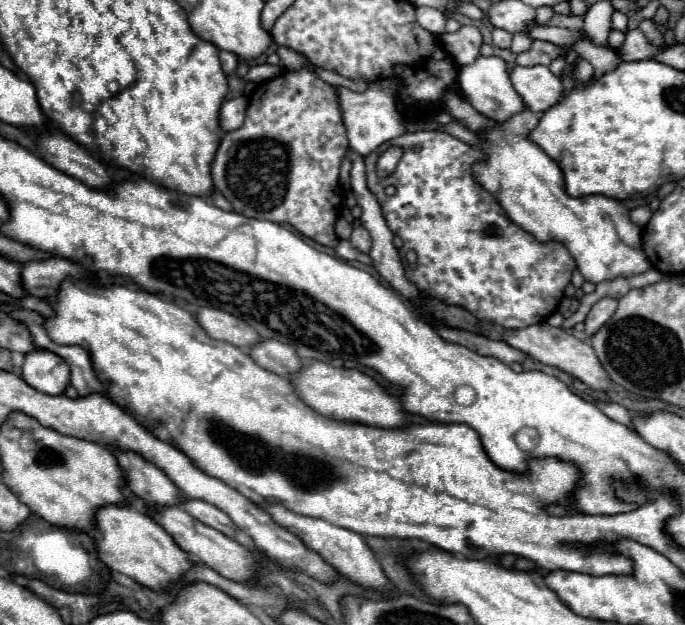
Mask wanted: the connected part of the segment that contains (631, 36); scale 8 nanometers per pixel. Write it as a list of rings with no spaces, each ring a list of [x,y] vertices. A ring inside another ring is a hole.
[[[635,28],[635,30],[629,30],[625,34],[625,42],[623,42],[623,46],[619,50],[615,50],[615,54],[621,60],[647,60],[647,58],[651,58],[653,54],[657,54],[658,51],[665,47],[649,44],[645,34],[639,28]]]

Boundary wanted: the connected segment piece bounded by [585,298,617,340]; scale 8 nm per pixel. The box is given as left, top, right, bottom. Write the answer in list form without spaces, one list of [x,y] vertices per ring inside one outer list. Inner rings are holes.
[[[601,298],[597,304],[593,304],[591,312],[585,318],[585,334],[587,334],[587,340],[601,326],[605,326],[611,320],[611,316],[613,316],[615,310],[617,310],[617,300],[613,300],[613,298]]]

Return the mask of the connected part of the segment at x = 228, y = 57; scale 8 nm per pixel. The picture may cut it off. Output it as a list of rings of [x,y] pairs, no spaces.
[[[221,50],[221,52],[219,52],[219,58],[221,58],[223,72],[225,72],[225,74],[233,74],[233,72],[235,72],[235,68],[237,68],[239,56],[237,56],[237,54],[233,54],[233,52],[225,52],[225,50]]]

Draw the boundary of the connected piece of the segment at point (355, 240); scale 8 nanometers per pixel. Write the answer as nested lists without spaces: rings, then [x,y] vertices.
[[[357,226],[357,228],[353,228],[353,234],[351,234],[351,246],[355,248],[355,250],[359,250],[359,252],[369,252],[369,248],[371,248],[371,238],[369,238],[369,232],[365,232],[365,228],[361,228],[361,226]]]

